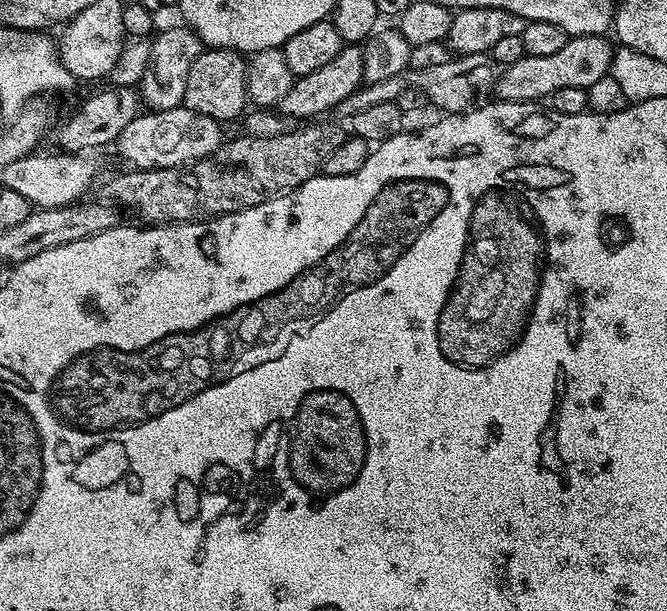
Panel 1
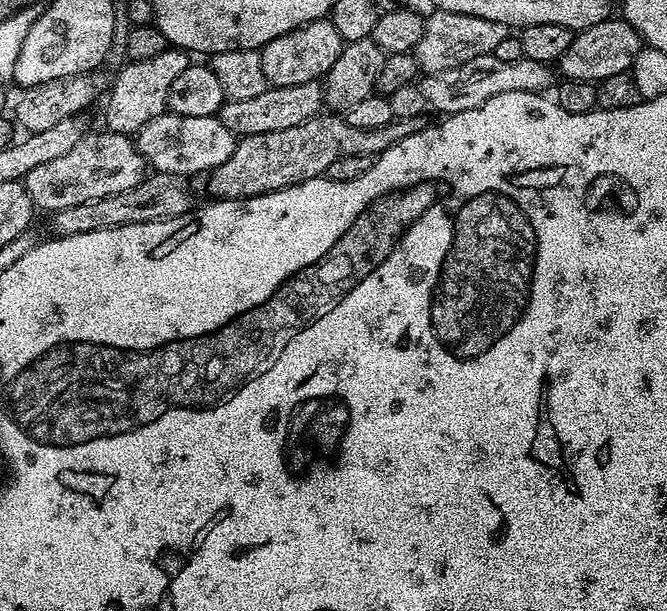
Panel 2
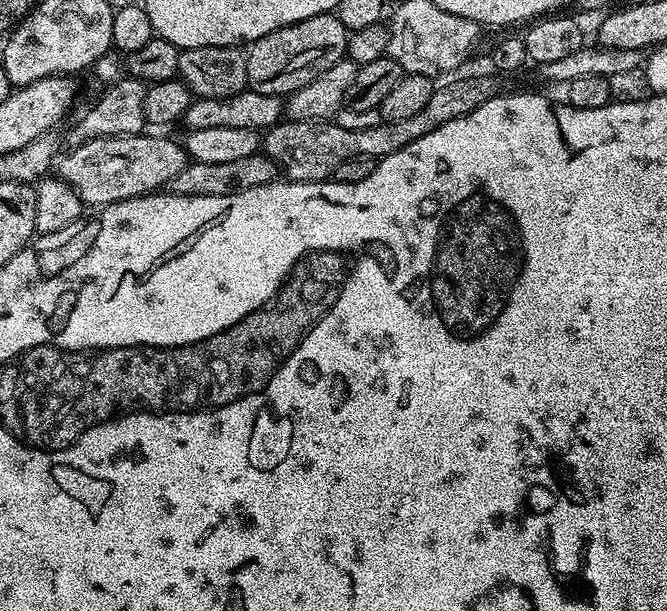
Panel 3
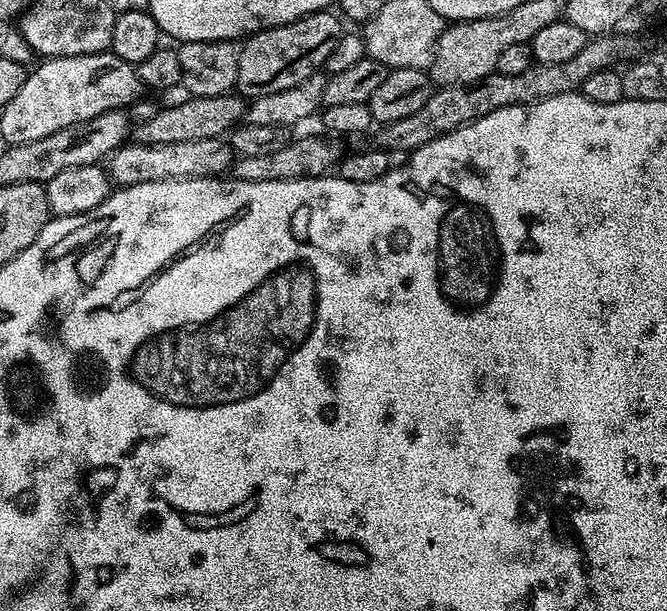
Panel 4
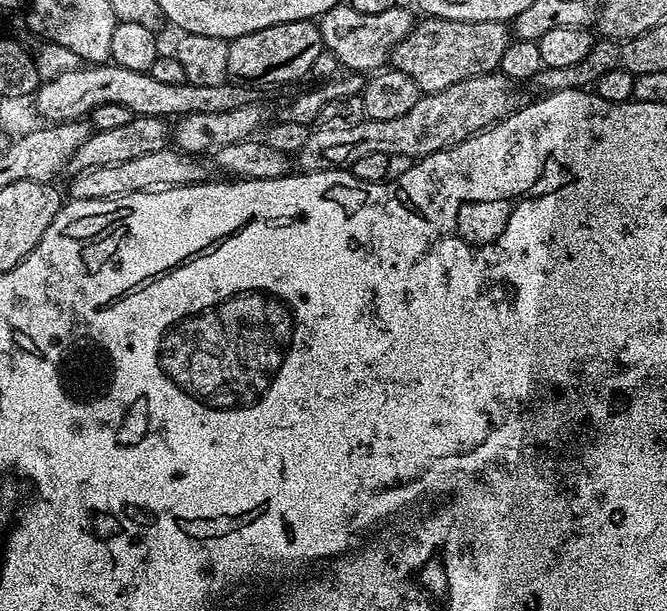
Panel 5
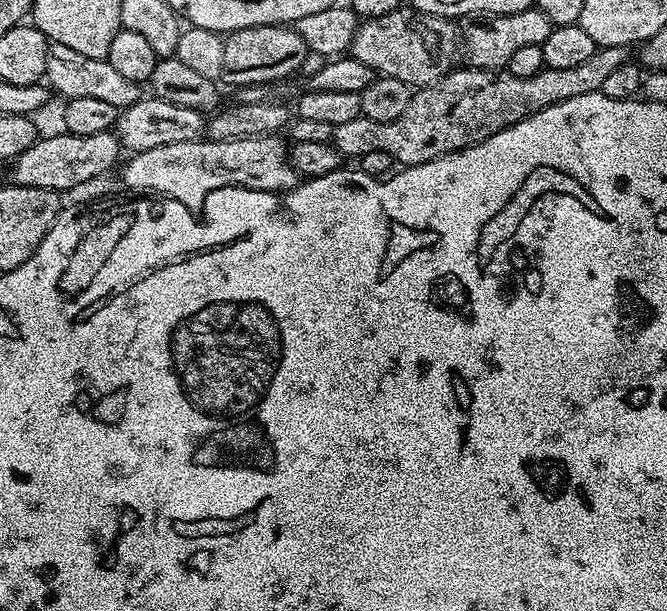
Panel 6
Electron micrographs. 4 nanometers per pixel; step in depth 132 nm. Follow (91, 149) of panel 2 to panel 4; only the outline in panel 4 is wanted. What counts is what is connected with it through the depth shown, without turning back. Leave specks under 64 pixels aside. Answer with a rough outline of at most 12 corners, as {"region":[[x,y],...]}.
{"region":[[223,139],[150,146],[107,157],[113,185],[220,178],[234,163]]}

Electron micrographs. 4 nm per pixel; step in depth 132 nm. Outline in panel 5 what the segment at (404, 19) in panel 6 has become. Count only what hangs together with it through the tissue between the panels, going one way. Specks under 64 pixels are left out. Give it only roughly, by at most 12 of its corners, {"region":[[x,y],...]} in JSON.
{"region":[[503,20],[413,23],[390,64],[421,93],[497,71]]}

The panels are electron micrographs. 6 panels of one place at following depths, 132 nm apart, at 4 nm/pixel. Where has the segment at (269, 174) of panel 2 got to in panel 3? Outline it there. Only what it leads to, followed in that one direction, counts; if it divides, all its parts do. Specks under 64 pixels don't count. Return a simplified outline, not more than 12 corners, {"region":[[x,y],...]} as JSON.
{"region":[[488,76],[449,79],[410,118],[366,130],[281,119],[262,136],[292,182],[382,157],[498,95]]}

